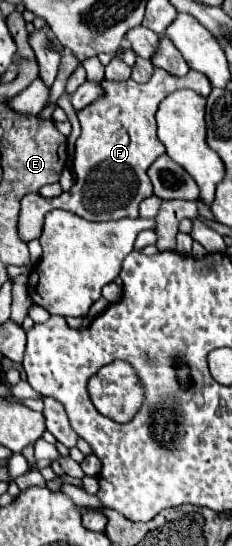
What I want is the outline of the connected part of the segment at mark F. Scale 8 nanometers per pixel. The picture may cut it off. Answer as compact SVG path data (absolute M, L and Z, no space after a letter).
M154 69L148 83L126 81L102 81L102 97L90 103L78 113L80 117L80 137L76 139L74 155L74 185L70 191L46 199L38 193L30 193L20 201L18 231L24 243L38 239L42 235L44 215L54 209L64 209L84 217L86 221L118 221L118 219L138 219L138 205L142 199L152 195L152 183L146 175L154 159L164 153L164 145L156 137L154 113L160 101L176 89L192 89L202 97L210 93L210 81L198 71L190 71L186 77L174 77L164 69Z

